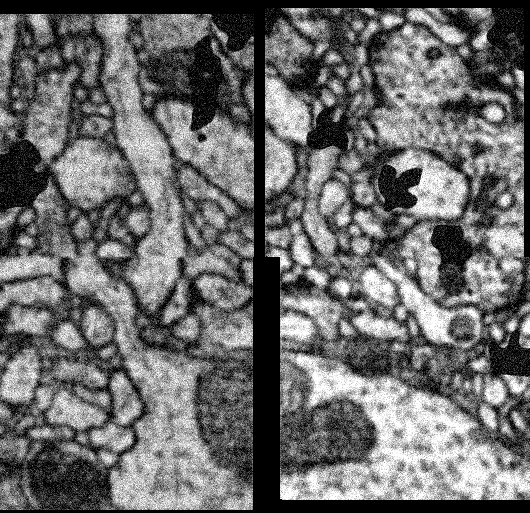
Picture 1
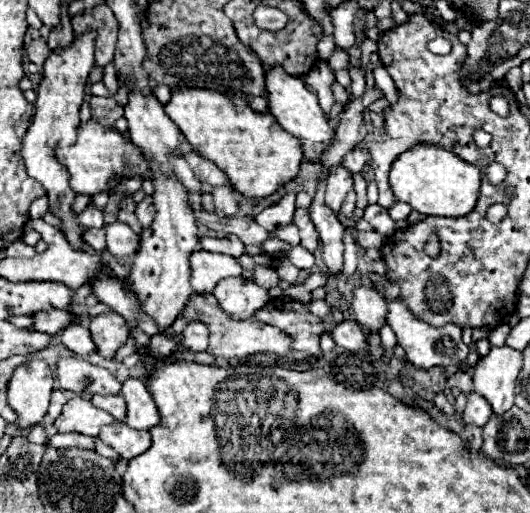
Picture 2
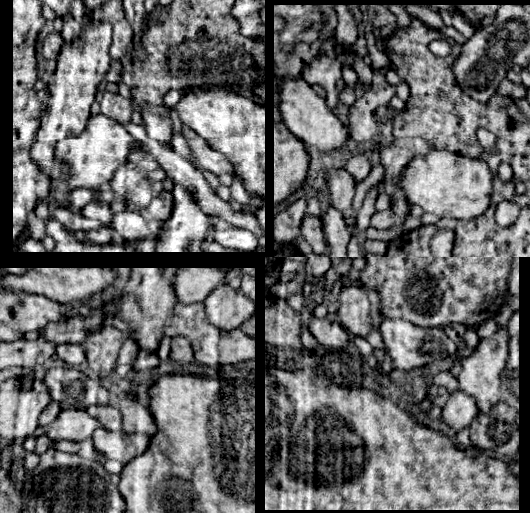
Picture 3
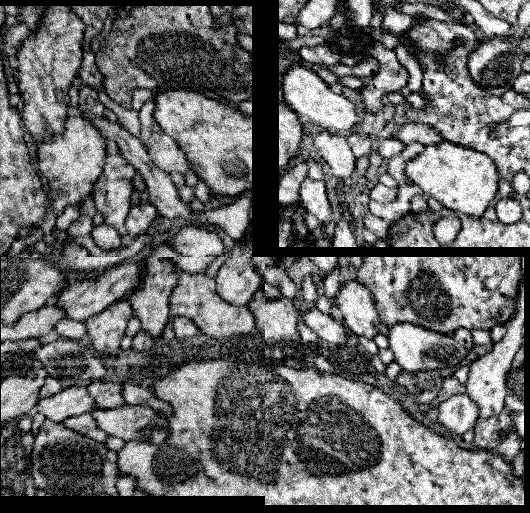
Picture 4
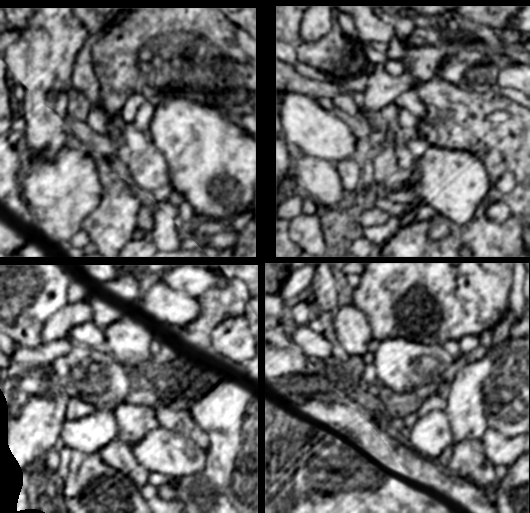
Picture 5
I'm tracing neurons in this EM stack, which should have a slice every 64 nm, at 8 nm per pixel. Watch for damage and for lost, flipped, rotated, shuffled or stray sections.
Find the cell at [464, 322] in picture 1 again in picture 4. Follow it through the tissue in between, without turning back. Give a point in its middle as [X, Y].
[415, 348]

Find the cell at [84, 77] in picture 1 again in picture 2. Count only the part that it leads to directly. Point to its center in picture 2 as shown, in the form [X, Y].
[101, 19]

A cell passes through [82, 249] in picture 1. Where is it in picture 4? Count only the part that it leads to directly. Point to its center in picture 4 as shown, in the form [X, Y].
[72, 252]

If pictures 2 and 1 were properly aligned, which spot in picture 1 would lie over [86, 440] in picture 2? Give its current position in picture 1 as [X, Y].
[74, 437]

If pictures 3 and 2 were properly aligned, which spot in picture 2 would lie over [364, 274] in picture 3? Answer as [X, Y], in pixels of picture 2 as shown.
[379, 277]

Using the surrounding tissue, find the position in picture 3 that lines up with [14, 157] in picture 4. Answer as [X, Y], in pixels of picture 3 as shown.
[26, 147]

